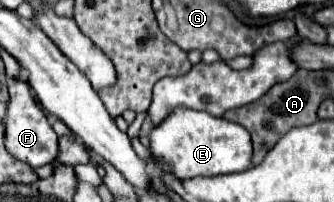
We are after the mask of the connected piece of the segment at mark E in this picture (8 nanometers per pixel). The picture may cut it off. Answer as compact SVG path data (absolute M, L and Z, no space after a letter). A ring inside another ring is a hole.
M178 107L166 121L154 127L150 133L150 151L154 157L164 157L166 169L172 171L178 179L196 175L214 177L252 167L252 139L244 127L226 121L224 117L214 117L204 111L192 111L186 107Z

